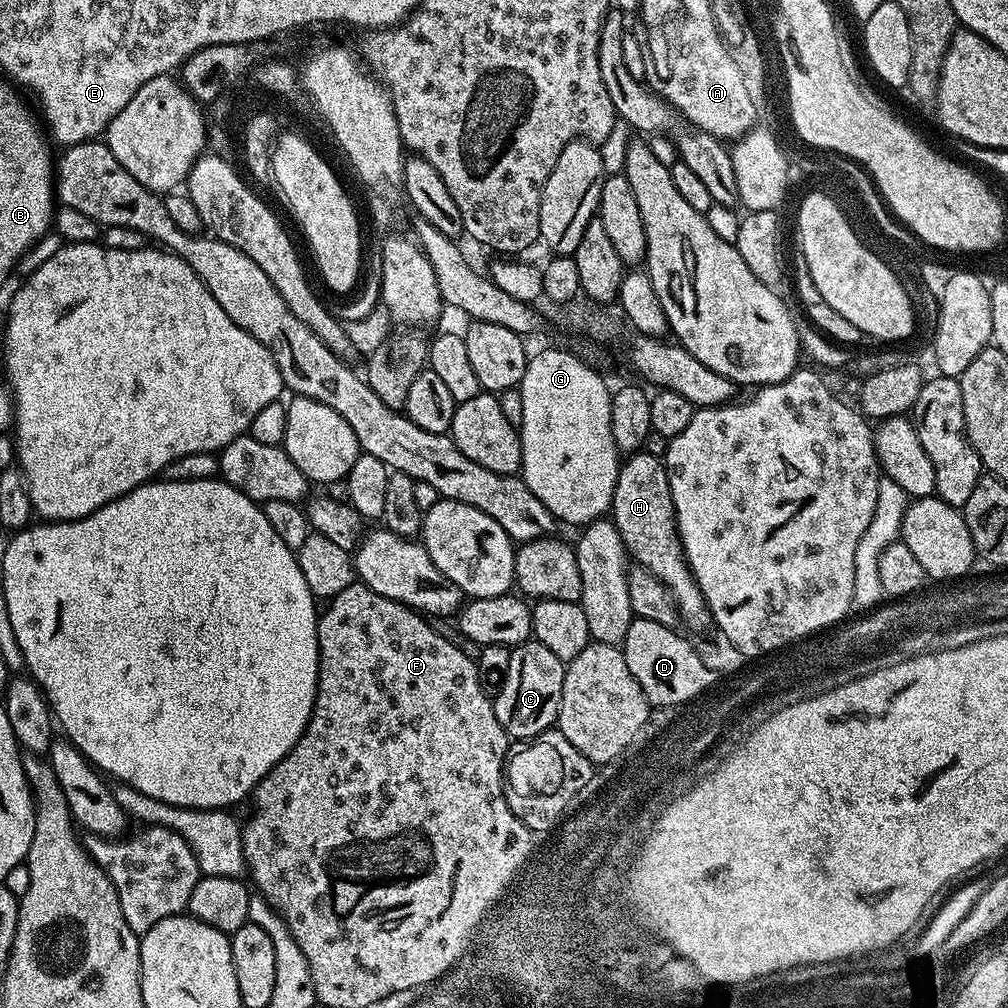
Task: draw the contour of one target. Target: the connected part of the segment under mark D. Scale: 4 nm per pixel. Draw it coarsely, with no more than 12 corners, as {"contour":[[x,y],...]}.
{"contour":[[639,618],[626,666],[649,705],[713,687],[707,662],[676,628]]}

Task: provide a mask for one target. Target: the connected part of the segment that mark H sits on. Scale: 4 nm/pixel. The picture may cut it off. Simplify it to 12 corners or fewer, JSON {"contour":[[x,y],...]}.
{"contour":[[661,457],[621,463],[610,519],[692,628],[712,615],[684,557]]}

